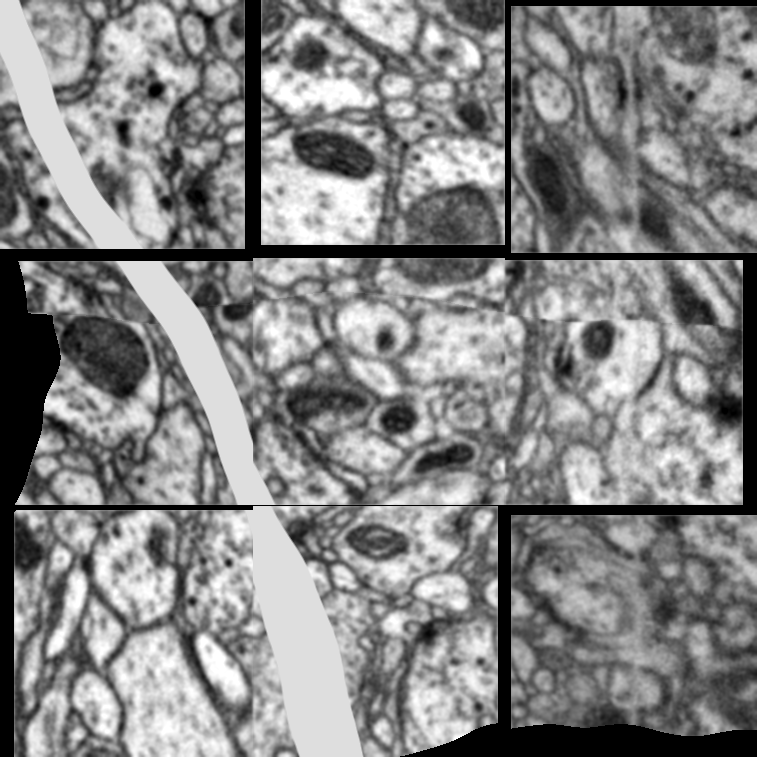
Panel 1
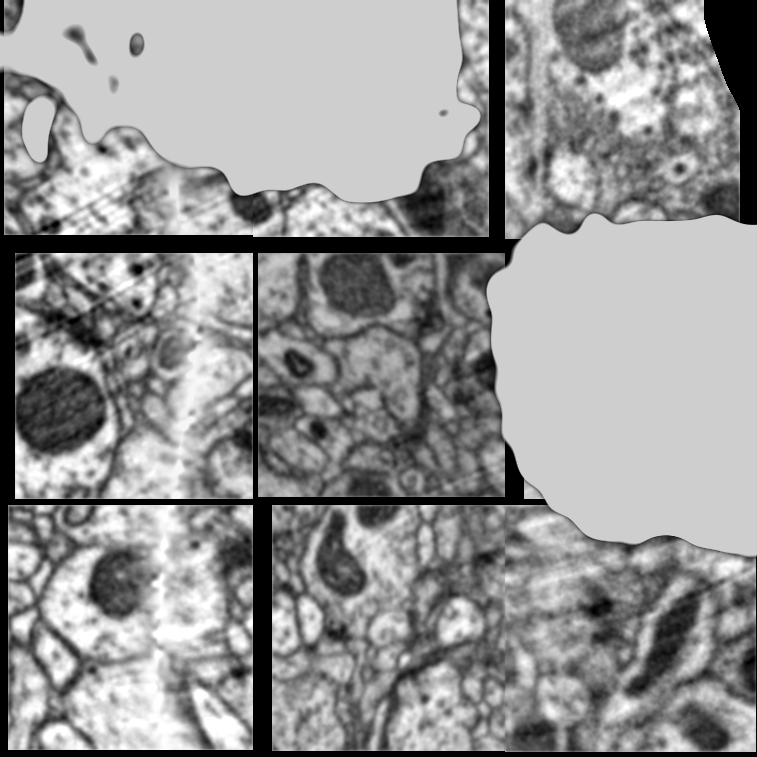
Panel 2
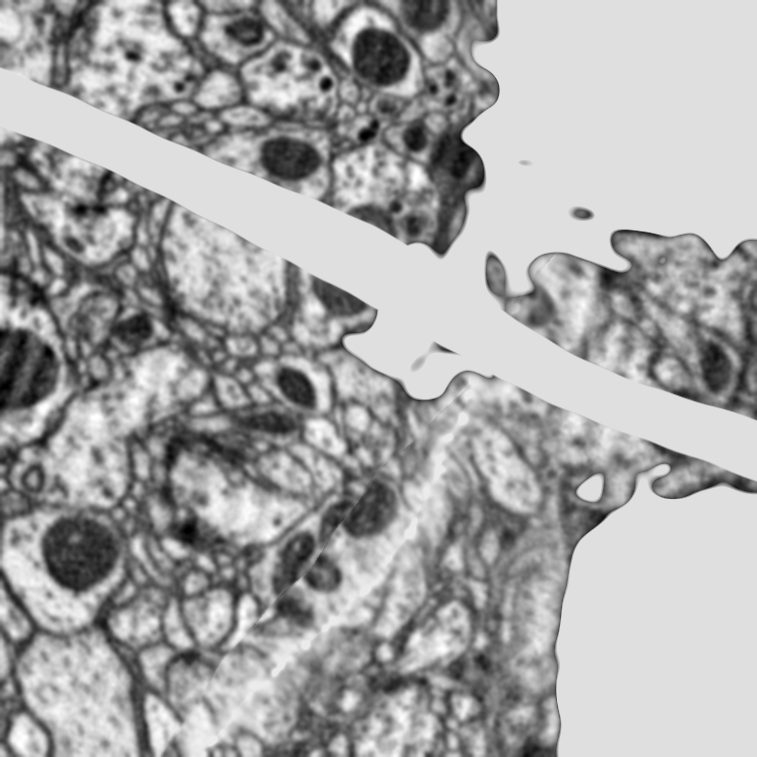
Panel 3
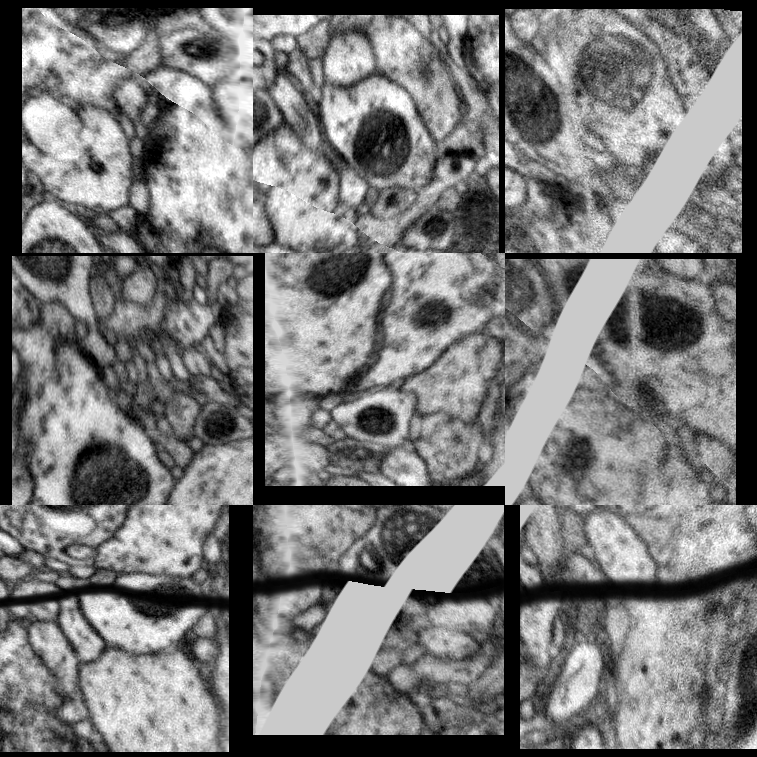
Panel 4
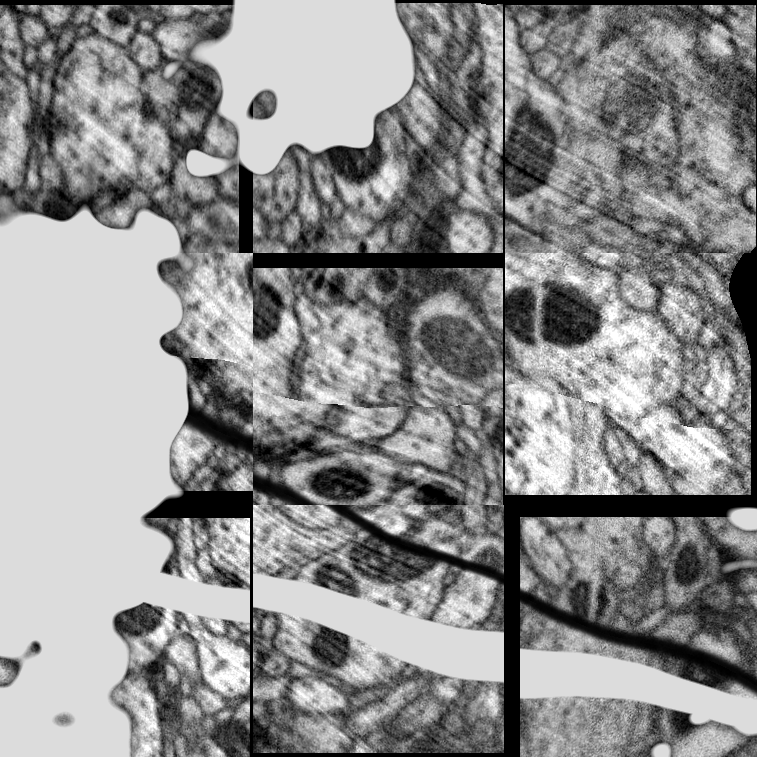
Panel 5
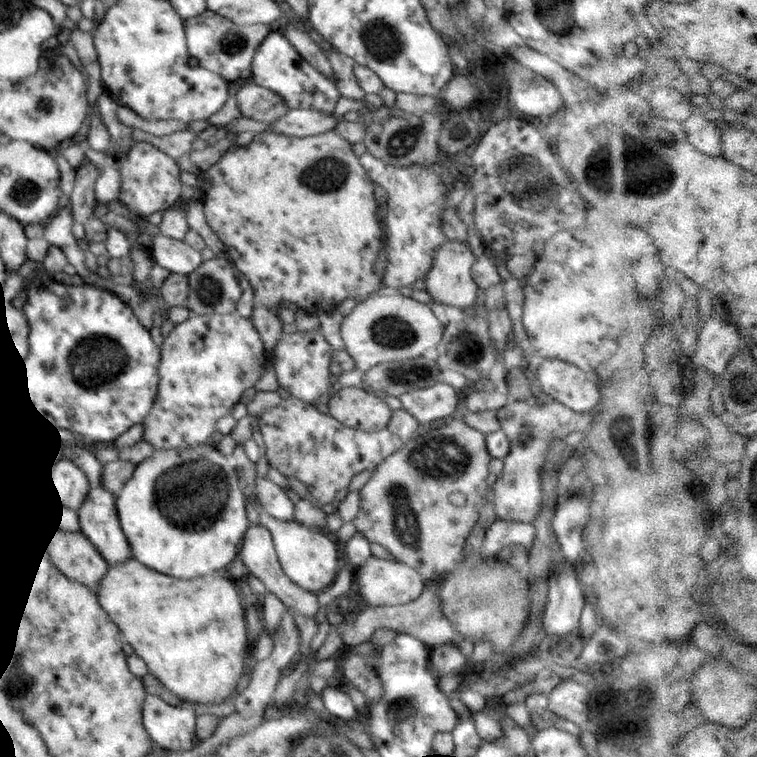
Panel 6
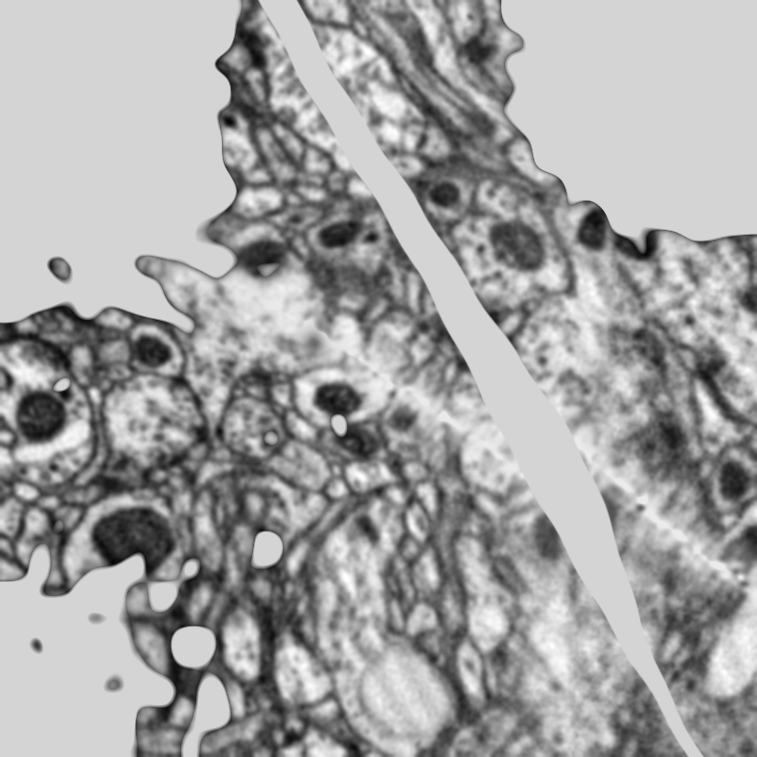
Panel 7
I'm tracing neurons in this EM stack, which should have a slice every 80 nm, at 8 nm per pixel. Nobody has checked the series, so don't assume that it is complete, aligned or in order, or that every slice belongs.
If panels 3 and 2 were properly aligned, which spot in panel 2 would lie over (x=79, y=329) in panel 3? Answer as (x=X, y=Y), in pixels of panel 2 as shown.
(x=119, y=363)

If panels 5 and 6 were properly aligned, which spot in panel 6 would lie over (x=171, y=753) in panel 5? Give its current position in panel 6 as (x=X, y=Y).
(x=262, y=647)

